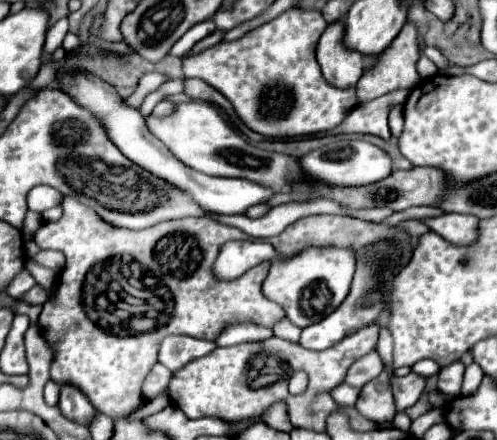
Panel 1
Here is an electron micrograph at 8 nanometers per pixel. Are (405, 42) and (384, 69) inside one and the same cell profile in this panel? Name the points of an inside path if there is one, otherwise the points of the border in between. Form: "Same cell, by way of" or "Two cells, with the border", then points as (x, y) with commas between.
Same cell, by way of (393, 54)

